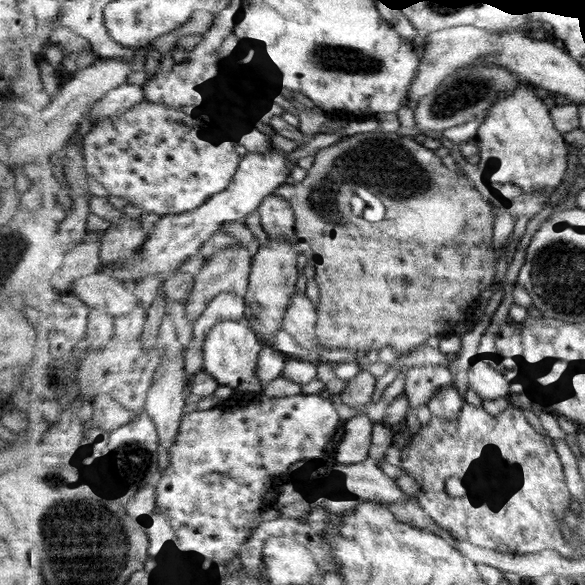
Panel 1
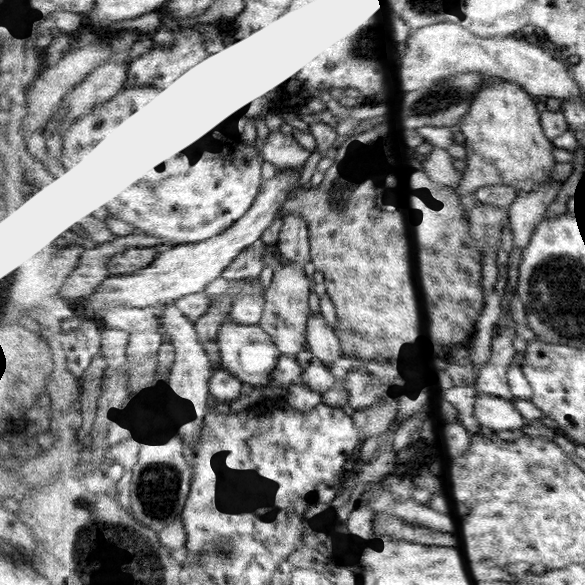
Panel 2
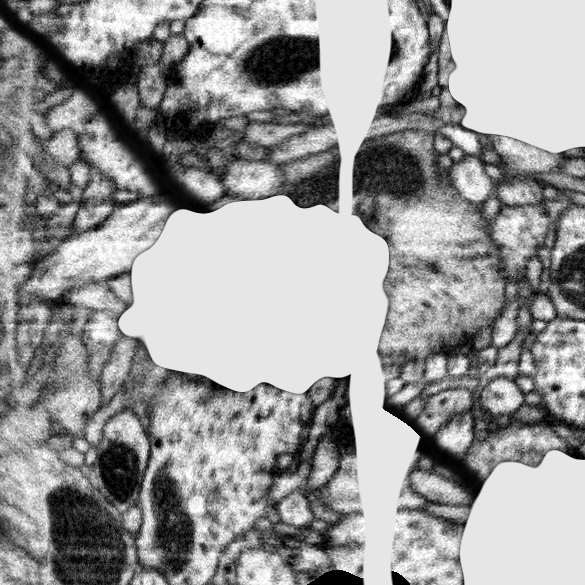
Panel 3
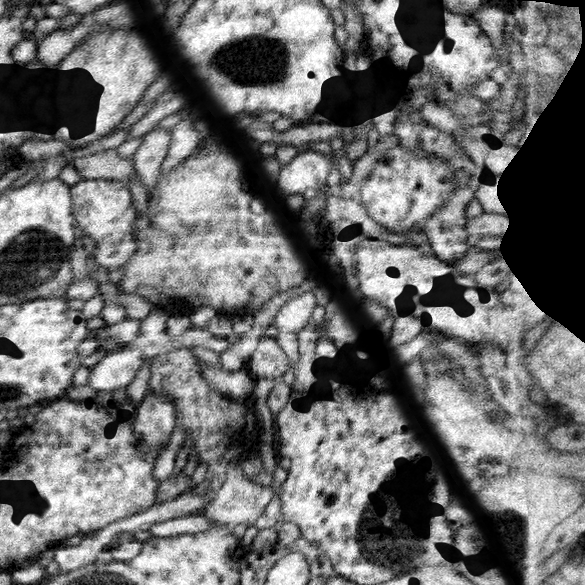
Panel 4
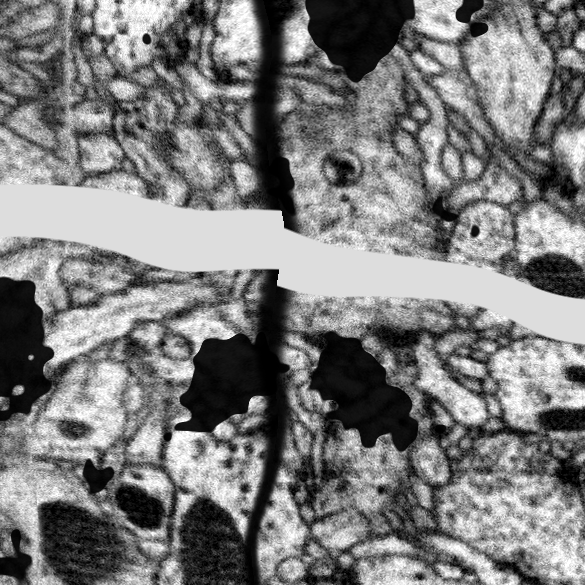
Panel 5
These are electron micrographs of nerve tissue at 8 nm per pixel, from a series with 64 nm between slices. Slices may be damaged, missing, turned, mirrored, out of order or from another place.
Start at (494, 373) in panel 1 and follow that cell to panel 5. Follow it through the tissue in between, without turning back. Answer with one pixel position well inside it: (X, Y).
(469, 409)

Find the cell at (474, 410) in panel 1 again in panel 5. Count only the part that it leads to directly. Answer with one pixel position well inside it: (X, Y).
(519, 504)

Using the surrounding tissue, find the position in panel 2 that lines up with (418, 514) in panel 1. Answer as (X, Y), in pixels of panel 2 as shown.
(446, 533)

